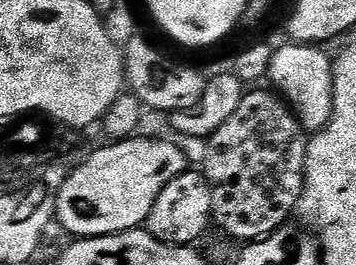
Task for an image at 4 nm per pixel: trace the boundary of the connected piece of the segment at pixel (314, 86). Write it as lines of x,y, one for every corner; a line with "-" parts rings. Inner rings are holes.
284,42
284,47
276,46
272,53
269,82
276,92
295,112
296,119
308,134
315,134
327,127
332,119
333,85
335,72
333,59
326,55
324,48
309,43

